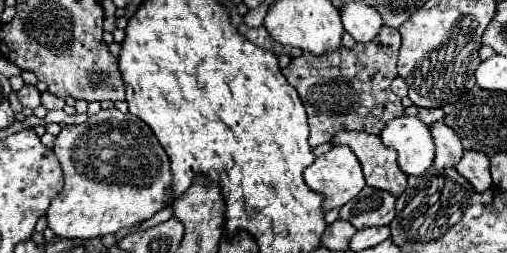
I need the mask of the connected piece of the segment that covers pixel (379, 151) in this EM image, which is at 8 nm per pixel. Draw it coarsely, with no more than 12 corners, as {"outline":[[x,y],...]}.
{"outline":[[340,131],[334,145],[348,145],[366,183],[400,197],[408,175],[396,151],[380,137]]}

